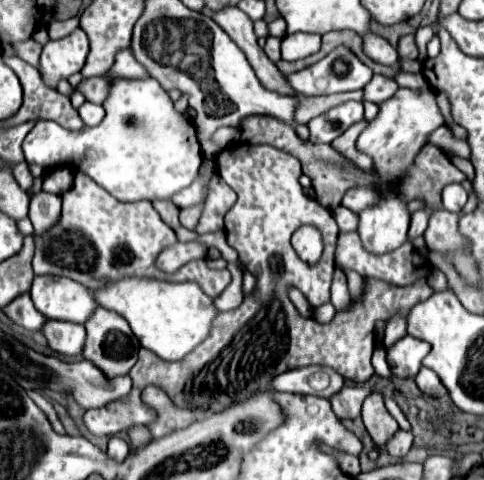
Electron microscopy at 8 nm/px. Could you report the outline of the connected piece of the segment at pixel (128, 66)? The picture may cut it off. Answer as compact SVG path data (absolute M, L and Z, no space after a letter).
M118 51L114 67L104 75L106 79L146 79L150 77L148 71L132 57L130 51Z

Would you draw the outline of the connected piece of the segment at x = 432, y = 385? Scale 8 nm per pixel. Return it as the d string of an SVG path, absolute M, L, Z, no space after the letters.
M422 367L422 369L418 371L418 375L416 375L416 385L418 385L418 389L420 389L422 393L426 393L426 395L430 395L430 397L442 397L442 395L448 393L446 387L442 385L442 381L438 379L438 375L436 375L432 369L428 369L428 367Z

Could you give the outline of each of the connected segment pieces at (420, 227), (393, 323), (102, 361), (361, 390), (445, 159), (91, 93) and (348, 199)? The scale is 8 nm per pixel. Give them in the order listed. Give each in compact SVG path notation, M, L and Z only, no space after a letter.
M420 209L420 211L414 211L412 213L412 221L410 221L410 231L408 231L408 237L410 239L416 239L416 237L420 237L424 231L426 231L426 227L428 227L428 211L426 209Z
M392 317L386 323L386 337L384 337L384 345L392 347L396 341L400 341L406 335L406 321L402 317Z
M98 307L96 313L88 319L86 327L86 345L84 345L84 359L92 361L108 379L128 375L128 371L134 367L140 351L140 343L130 331L130 325L124 317L120 317L114 311L108 311L104 307Z
M368 385L344 387L340 393L336 393L336 397L330 399L332 411L336 413L338 419L356 419L360 417L362 403L370 393L374 393L374 389Z
M426 143L412 169L404 177L400 191L408 201L422 197L430 209L436 209L440 205L442 189L450 183L456 183L456 179L466 179L466 175L450 163L450 157L444 155L442 149Z
M90 77L90 79L84 79L76 89L82 91L88 101L104 103L104 99L110 93L110 83L104 77Z
M352 187L342 197L342 205L354 213L360 213L368 205L372 205L374 201L376 201L376 193L370 187Z

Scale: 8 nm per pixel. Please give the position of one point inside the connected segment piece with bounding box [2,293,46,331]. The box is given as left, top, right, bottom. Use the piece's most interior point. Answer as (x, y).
(22, 311)

